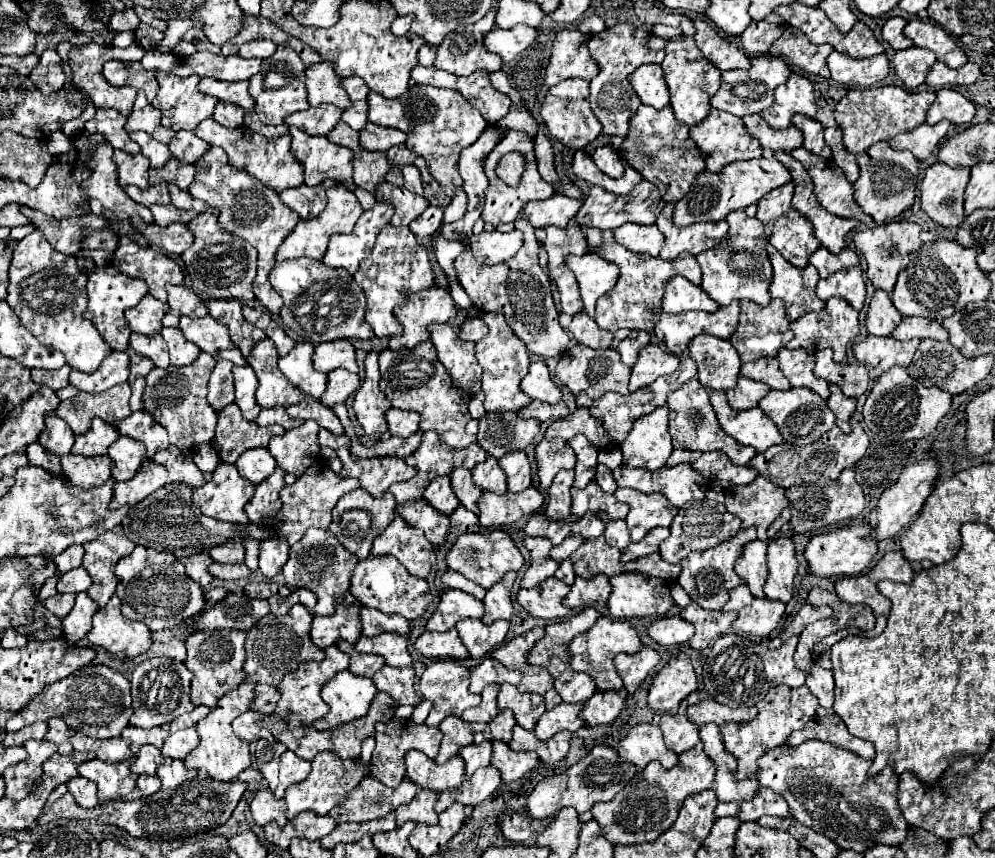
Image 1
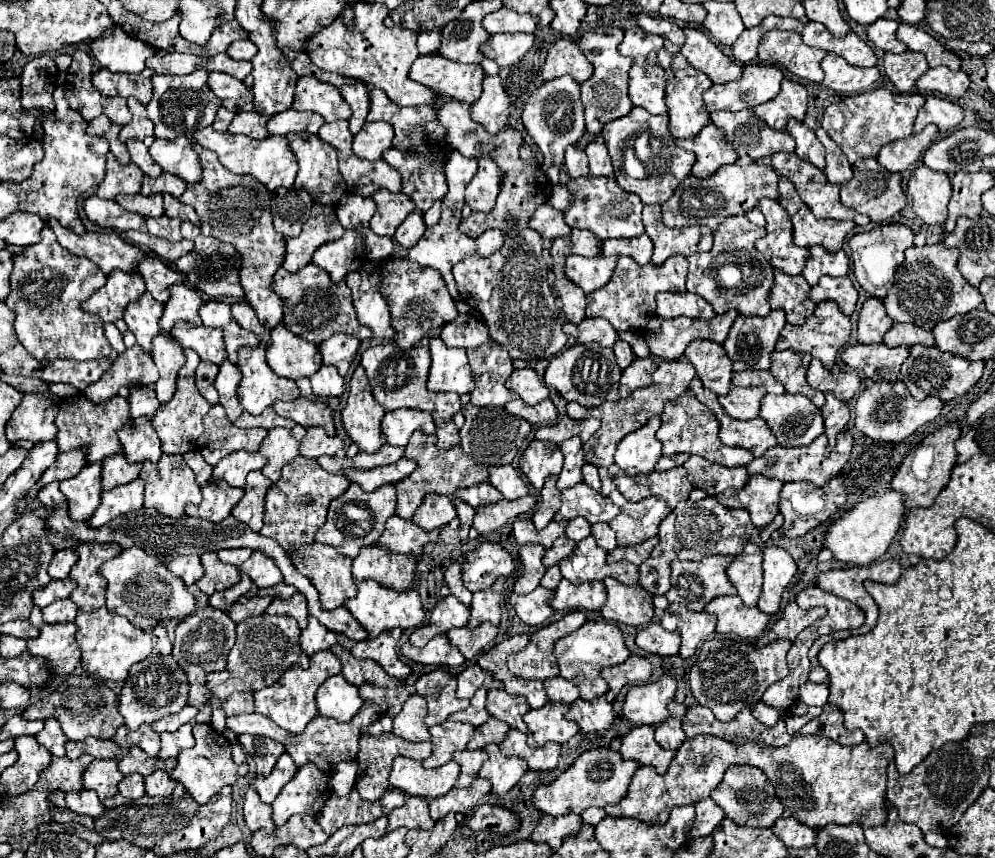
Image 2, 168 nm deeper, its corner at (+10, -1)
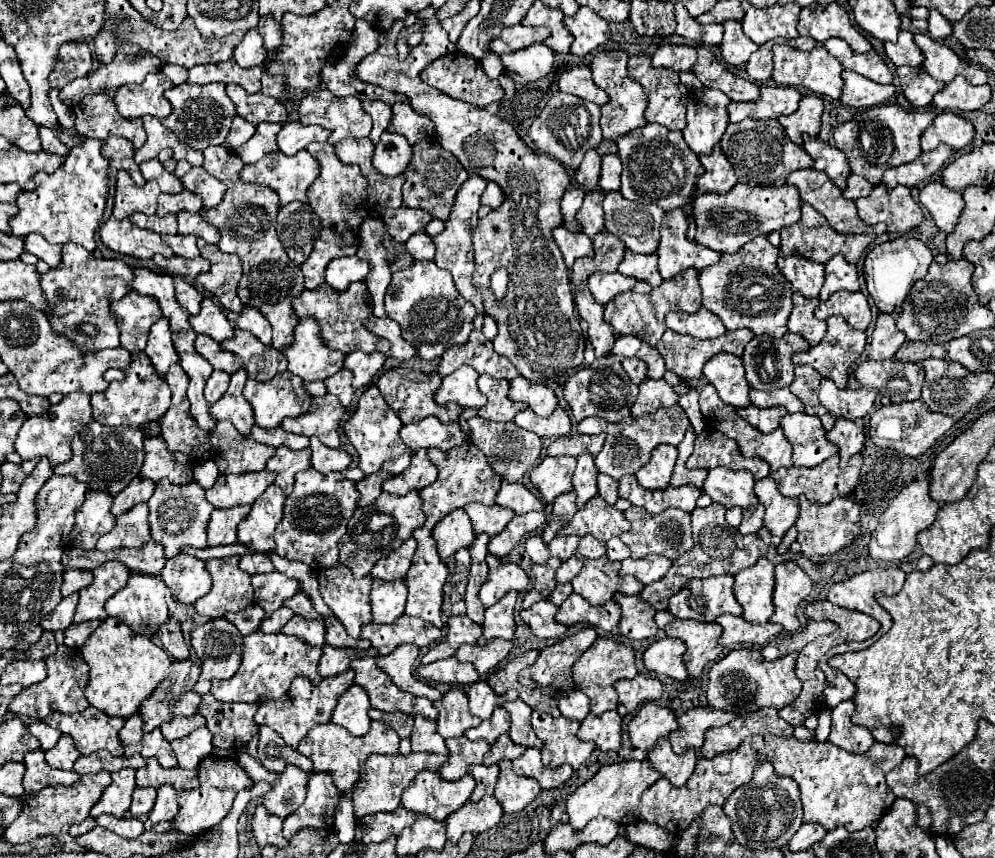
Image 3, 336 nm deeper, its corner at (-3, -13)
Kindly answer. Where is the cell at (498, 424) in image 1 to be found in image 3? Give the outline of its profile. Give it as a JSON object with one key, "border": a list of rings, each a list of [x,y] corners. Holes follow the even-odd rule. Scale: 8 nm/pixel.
{"border":[[[475,416],[469,420],[471,428],[471,442],[487,456],[489,466],[507,482],[519,482],[535,464],[539,462],[543,442],[537,434],[519,428],[515,422],[491,422],[481,416]]]}

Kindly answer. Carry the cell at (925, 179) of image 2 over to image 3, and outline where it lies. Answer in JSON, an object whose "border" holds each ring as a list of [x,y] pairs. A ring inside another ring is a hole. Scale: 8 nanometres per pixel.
{"border":[[[933,180],[925,188],[921,188],[919,202],[929,210],[937,228],[947,234],[953,232],[955,224],[959,222],[959,214],[965,206],[963,196],[955,190],[945,188],[939,180]]]}

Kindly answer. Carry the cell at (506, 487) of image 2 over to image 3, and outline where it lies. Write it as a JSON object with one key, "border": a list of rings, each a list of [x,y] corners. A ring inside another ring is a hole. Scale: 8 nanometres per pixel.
{"border":[[[501,480],[501,490],[499,490],[495,502],[503,508],[511,508],[515,514],[527,514],[531,510],[545,508],[543,502],[531,490],[527,490],[521,482],[509,484],[507,480]]]}

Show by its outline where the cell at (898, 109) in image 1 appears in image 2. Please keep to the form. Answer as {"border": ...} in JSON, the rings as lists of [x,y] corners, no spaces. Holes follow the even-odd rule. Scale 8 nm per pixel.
{"border":[[[876,88],[842,98],[840,102],[828,106],[822,116],[822,128],[842,148],[850,164],[854,164],[860,158],[878,156],[880,148],[894,140],[908,138],[912,134],[912,124],[916,120],[916,114],[922,106],[924,106],[924,96],[920,94],[894,94],[888,88]]]}

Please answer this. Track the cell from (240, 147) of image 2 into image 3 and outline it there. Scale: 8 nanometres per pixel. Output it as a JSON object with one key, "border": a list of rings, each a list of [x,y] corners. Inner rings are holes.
{"border":[[[277,150],[277,152],[271,152],[267,156],[263,156],[255,164],[245,164],[239,176],[241,176],[243,182],[253,182],[253,184],[263,184],[263,186],[273,188],[279,194],[281,204],[285,206],[285,204],[289,204],[293,200],[307,202],[305,192],[313,184],[313,180],[319,176],[319,164],[307,150],[301,150],[301,152],[293,154],[293,156],[287,156],[287,154]]]}

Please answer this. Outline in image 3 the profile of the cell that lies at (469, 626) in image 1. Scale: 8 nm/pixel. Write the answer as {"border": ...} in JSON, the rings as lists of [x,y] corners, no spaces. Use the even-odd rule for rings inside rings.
{"border":[[[493,638],[485,646],[479,646],[479,644],[463,644],[457,650],[455,658],[459,662],[471,662],[479,674],[487,674],[501,660],[507,658],[507,654],[511,652],[511,648],[513,648],[513,642],[503,640],[503,638]]]}

